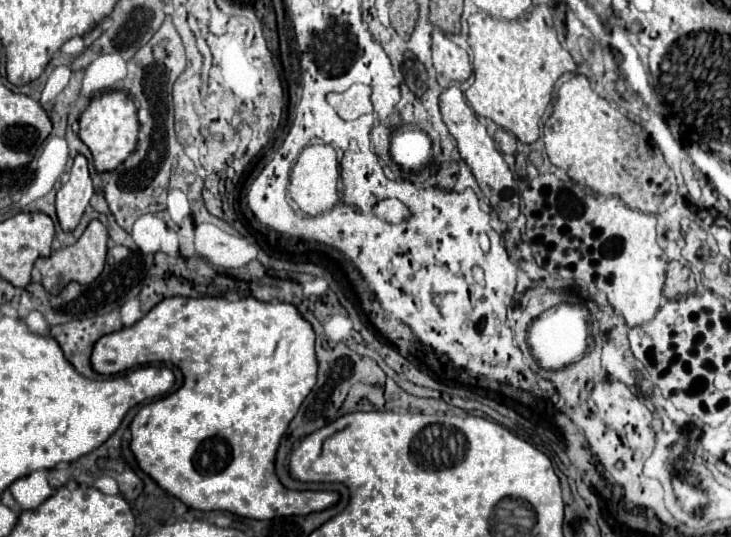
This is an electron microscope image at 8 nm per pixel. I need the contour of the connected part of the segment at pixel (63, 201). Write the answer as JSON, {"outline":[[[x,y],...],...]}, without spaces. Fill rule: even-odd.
{"outline":[[[83,154],[75,156],[67,178],[69,180],[57,192],[57,218],[63,230],[75,230],[95,192]]]}

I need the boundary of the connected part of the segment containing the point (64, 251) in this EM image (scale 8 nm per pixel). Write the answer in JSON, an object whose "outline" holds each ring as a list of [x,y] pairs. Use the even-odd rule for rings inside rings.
{"outline":[[[93,220],[75,244],[61,248],[61,250],[55,250],[47,258],[39,258],[35,262],[35,268],[43,276],[41,282],[43,282],[45,290],[51,294],[59,294],[63,290],[63,286],[67,286],[67,282],[71,282],[71,280],[77,280],[79,284],[91,284],[103,272],[105,254],[107,254],[107,240],[109,240],[107,228],[99,220]]]}

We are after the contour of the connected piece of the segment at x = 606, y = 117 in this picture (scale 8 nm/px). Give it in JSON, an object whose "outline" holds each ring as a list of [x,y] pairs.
{"outline":[[[575,74],[573,78],[569,78],[559,86],[557,98],[553,100],[553,112],[543,126],[543,142],[545,142],[545,152],[553,166],[563,168],[575,182],[587,184],[597,194],[619,196],[627,206],[649,214],[661,214],[675,204],[677,196],[675,174],[665,164],[661,150],[643,132],[639,124],[629,120],[625,114],[615,110],[605,98],[601,98],[591,88],[589,80],[583,74]]]}

